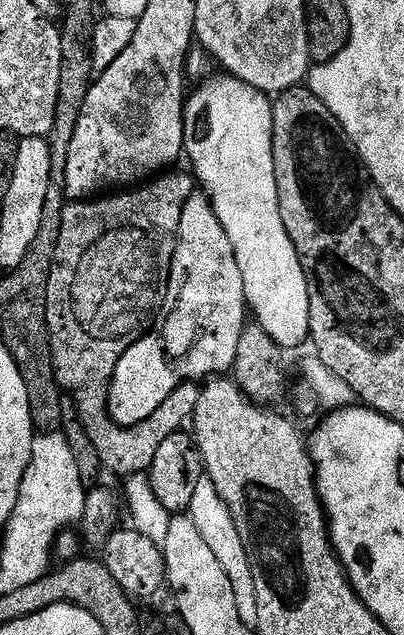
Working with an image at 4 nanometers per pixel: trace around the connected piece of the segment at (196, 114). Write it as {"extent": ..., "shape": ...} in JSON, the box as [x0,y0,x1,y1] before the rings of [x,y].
{"extent":[184,74,310,349],"shape":[[[229,74],[221,75],[189,93],[184,156],[187,161],[190,159],[193,179],[210,199],[220,226],[228,234],[228,242],[232,242],[253,319],[268,330],[282,349],[298,348],[310,338],[310,299],[296,246],[292,246],[292,238],[284,230],[284,218],[280,218],[272,150],[274,105],[267,93]]]}

